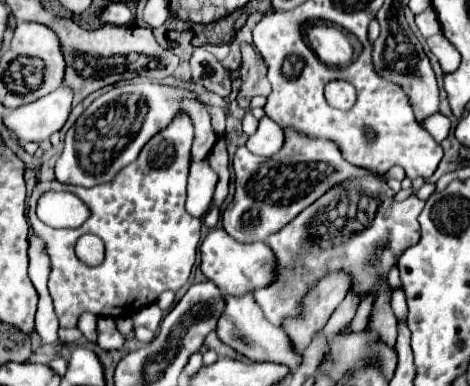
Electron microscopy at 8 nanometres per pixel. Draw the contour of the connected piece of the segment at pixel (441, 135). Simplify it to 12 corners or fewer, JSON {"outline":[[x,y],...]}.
{"outline":[[435,113],[425,121],[437,143],[449,135],[451,121],[443,113]]}

